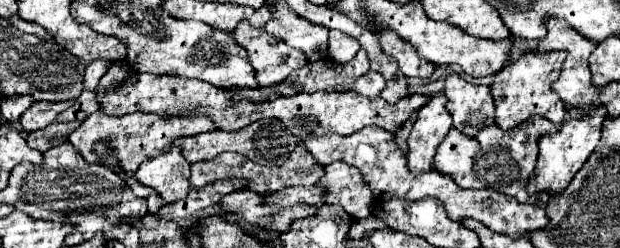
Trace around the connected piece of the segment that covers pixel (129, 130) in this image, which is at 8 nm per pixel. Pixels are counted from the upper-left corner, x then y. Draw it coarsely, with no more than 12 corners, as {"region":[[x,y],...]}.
{"region":[[98,109],[70,143],[98,163],[94,143],[112,141],[132,175],[176,137],[214,131],[210,117],[108,117]]}

